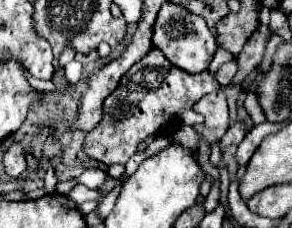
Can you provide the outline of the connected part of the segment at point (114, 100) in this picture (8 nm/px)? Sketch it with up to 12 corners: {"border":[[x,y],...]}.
{"border":[[159,49],[123,75],[83,149],[125,165],[221,85]]}

